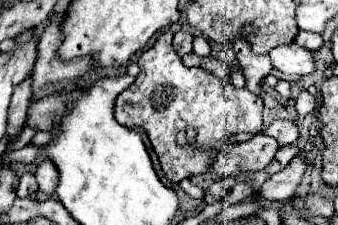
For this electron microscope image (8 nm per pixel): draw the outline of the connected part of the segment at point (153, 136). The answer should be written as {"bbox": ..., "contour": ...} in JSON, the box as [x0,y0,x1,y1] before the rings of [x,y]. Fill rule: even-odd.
{"bbox":[114,31,262,183],"contour":[[[164,31],[156,43],[146,49],[140,59],[138,59],[138,67],[140,67],[140,75],[136,77],[136,81],[124,89],[118,97],[116,97],[116,107],[114,107],[114,117],[120,125],[126,127],[142,127],[158,155],[160,167],[164,171],[164,175],[178,183],[184,177],[190,175],[198,175],[198,173],[206,173],[210,161],[214,161],[216,151],[212,149],[218,141],[226,139],[232,133],[250,133],[256,135],[262,131],[262,99],[254,93],[250,93],[246,87],[244,89],[236,89],[234,85],[226,85],[222,79],[218,79],[216,75],[206,73],[204,69],[188,69],[182,65],[178,53],[172,49],[172,33]],[[188,127],[194,127],[198,137],[194,145],[186,145],[180,147],[176,145],[176,133],[184,131]]]}

